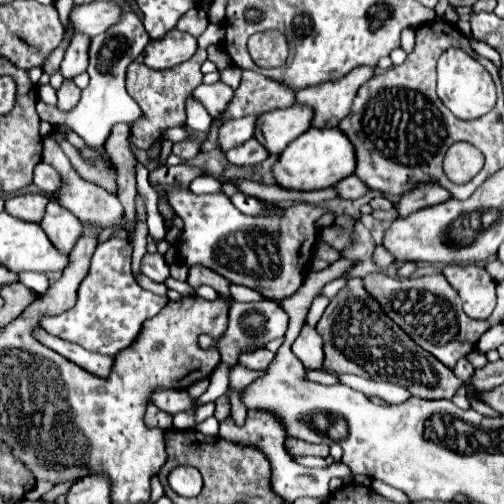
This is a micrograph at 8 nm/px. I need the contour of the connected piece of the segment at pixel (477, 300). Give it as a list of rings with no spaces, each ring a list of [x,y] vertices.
[[[450,264],[444,268],[446,280],[460,294],[464,312],[470,318],[487,318],[496,306],[496,282],[494,278],[476,264]]]

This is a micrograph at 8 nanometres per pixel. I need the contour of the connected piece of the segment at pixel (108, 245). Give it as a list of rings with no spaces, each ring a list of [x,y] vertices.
[[[110,238],[98,244],[92,256],[92,266],[78,288],[76,304],[58,316],[44,314],[40,318],[40,326],[52,336],[80,344],[82,348],[96,354],[116,356],[122,348],[128,348],[138,336],[142,322],[158,314],[168,302],[168,298],[156,296],[138,286],[130,272],[130,256],[132,246],[128,240]]]

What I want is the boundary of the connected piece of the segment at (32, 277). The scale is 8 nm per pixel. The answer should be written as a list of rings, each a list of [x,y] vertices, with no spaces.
[[[28,272],[28,274],[18,274],[18,282],[28,286],[32,292],[36,294],[44,294],[48,290],[48,278],[44,274],[36,274],[36,272]]]

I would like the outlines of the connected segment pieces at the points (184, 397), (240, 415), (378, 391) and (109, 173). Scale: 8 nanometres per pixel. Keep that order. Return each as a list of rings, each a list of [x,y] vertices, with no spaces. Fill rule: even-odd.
[[[160,390],[154,392],[152,400],[158,408],[162,408],[164,412],[170,414],[178,414],[178,412],[196,412],[198,410],[198,398],[192,398],[188,394],[188,390]]]
[[[228,390],[228,398],[230,398],[230,404],[232,404],[232,418],[234,418],[234,422],[238,424],[238,426],[242,426],[244,424],[244,420],[246,420],[246,408],[244,408],[244,404],[238,400],[238,390]]]
[[[338,374],[340,376],[340,382],[348,384],[350,388],[356,388],[360,392],[364,392],[368,398],[370,396],[378,396],[382,400],[386,400],[388,404],[398,404],[398,402],[404,402],[410,392],[398,384],[388,384],[388,382],[372,382],[372,380],[366,380],[366,378],[360,378],[360,376],[350,376],[350,374]]]
[[[67,139],[60,141],[59,144],[60,148],[62,148],[62,152],[70,158],[74,170],[76,170],[84,180],[94,182],[94,184],[106,188],[108,192],[116,194],[116,186],[114,186],[114,170],[106,170],[100,162],[96,162],[94,166],[92,166],[92,164],[86,164],[86,162],[80,158],[78,150],[76,150]]]

